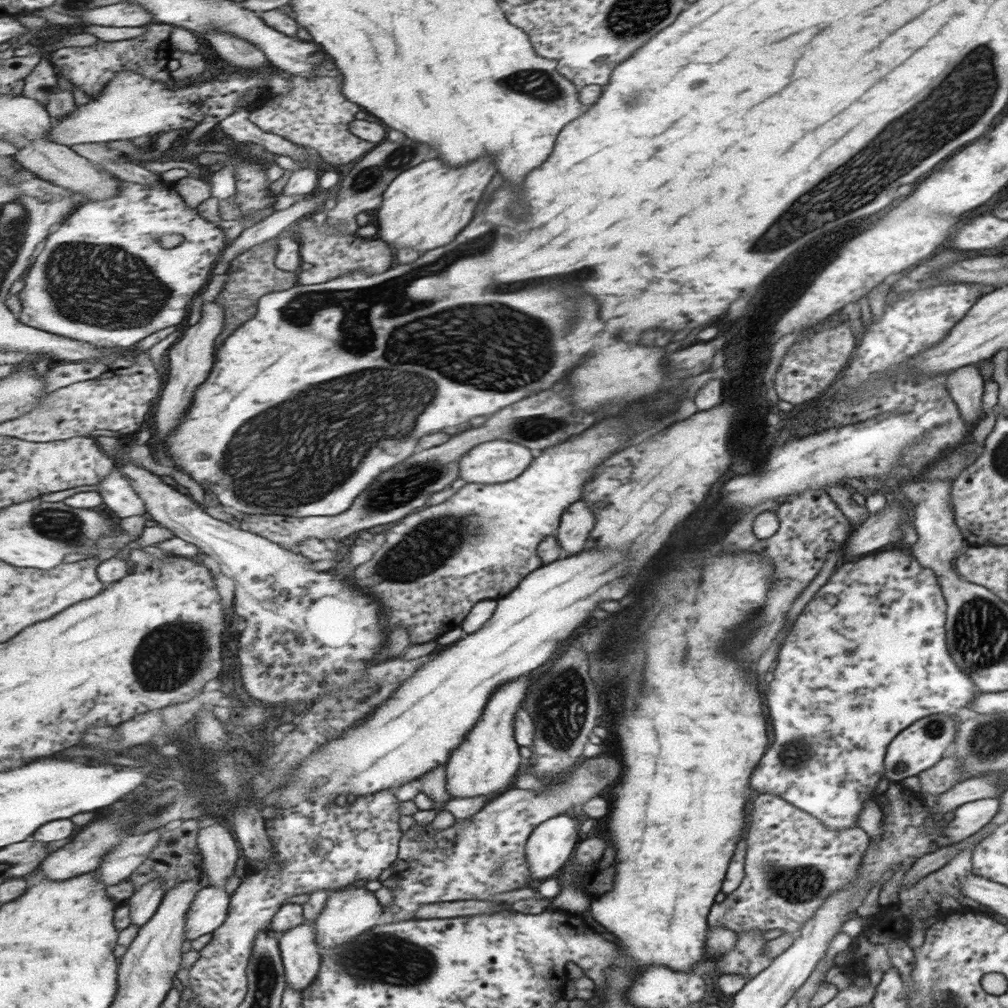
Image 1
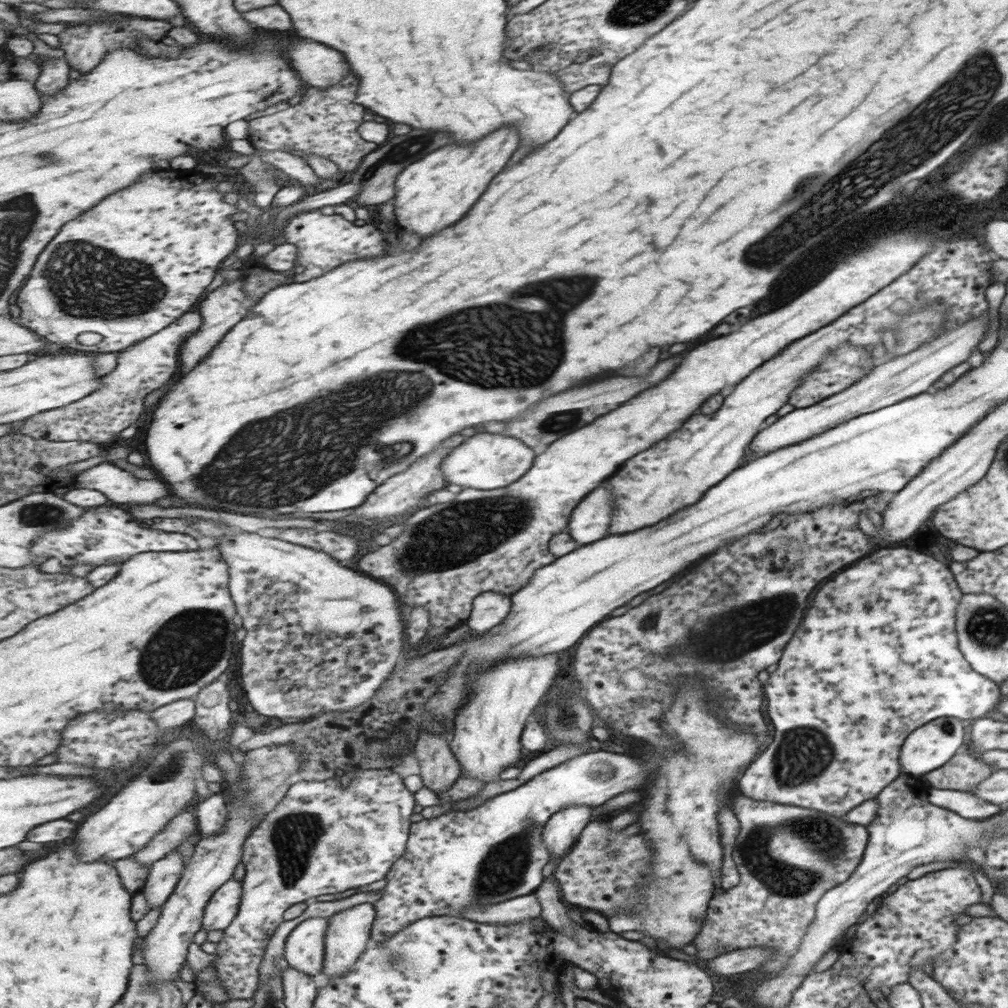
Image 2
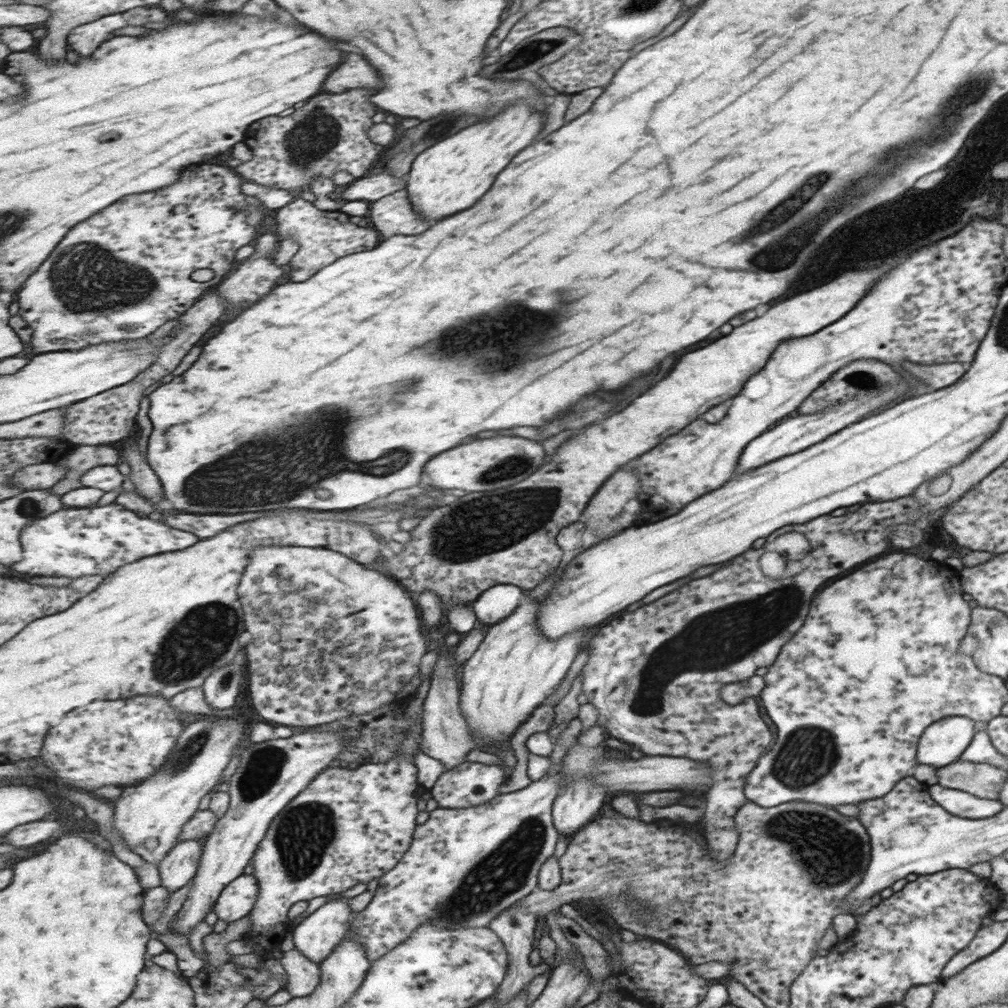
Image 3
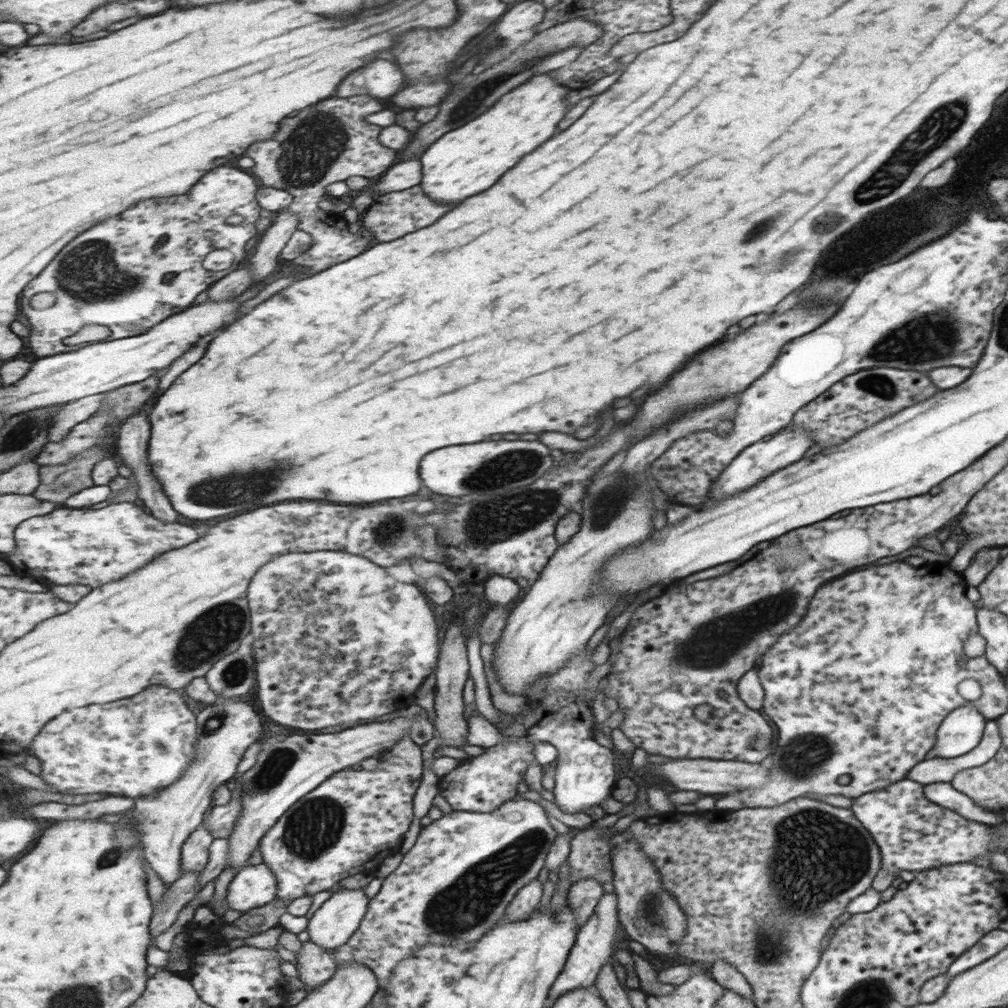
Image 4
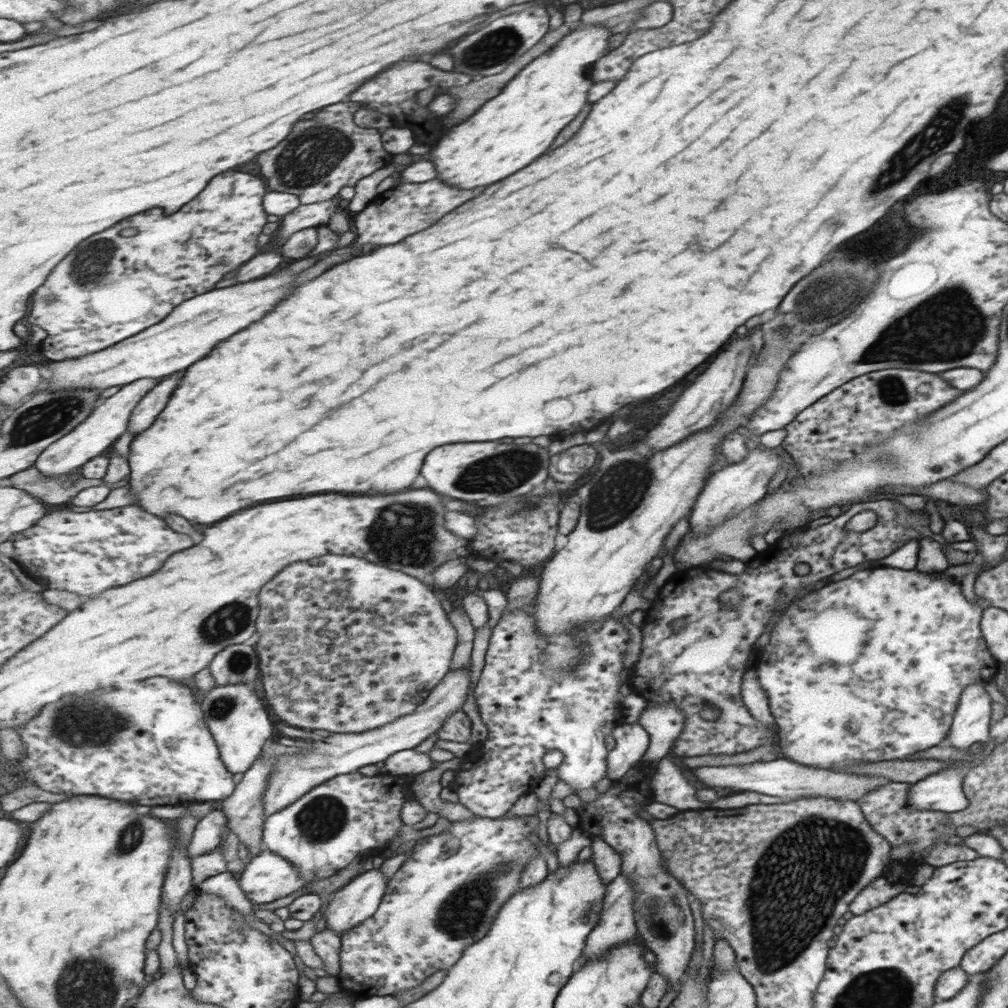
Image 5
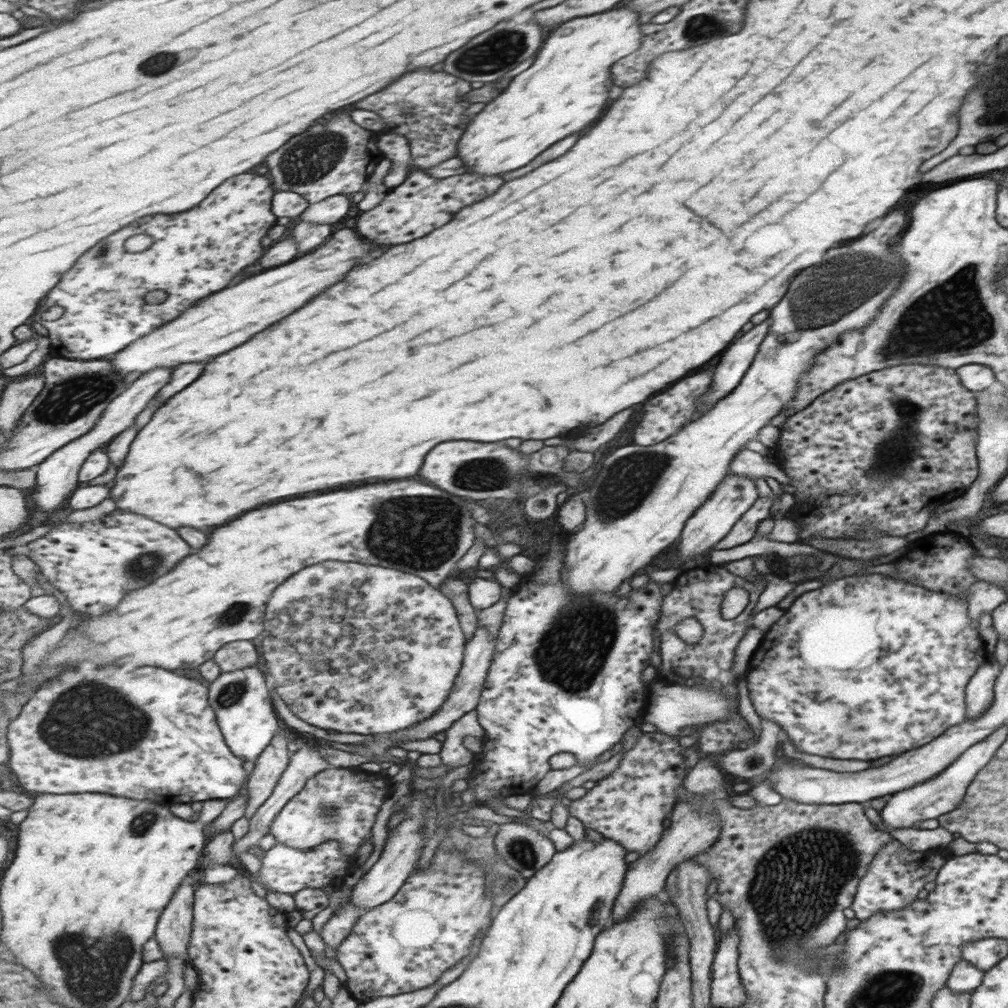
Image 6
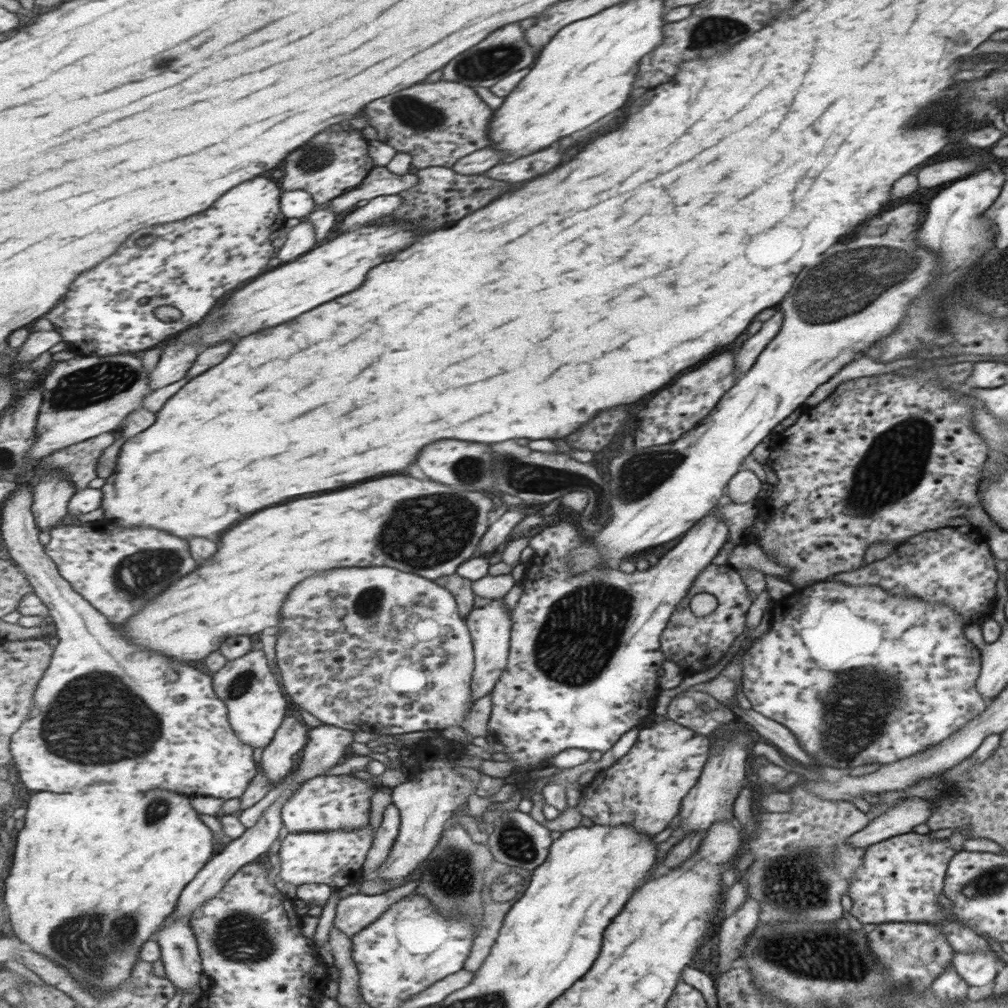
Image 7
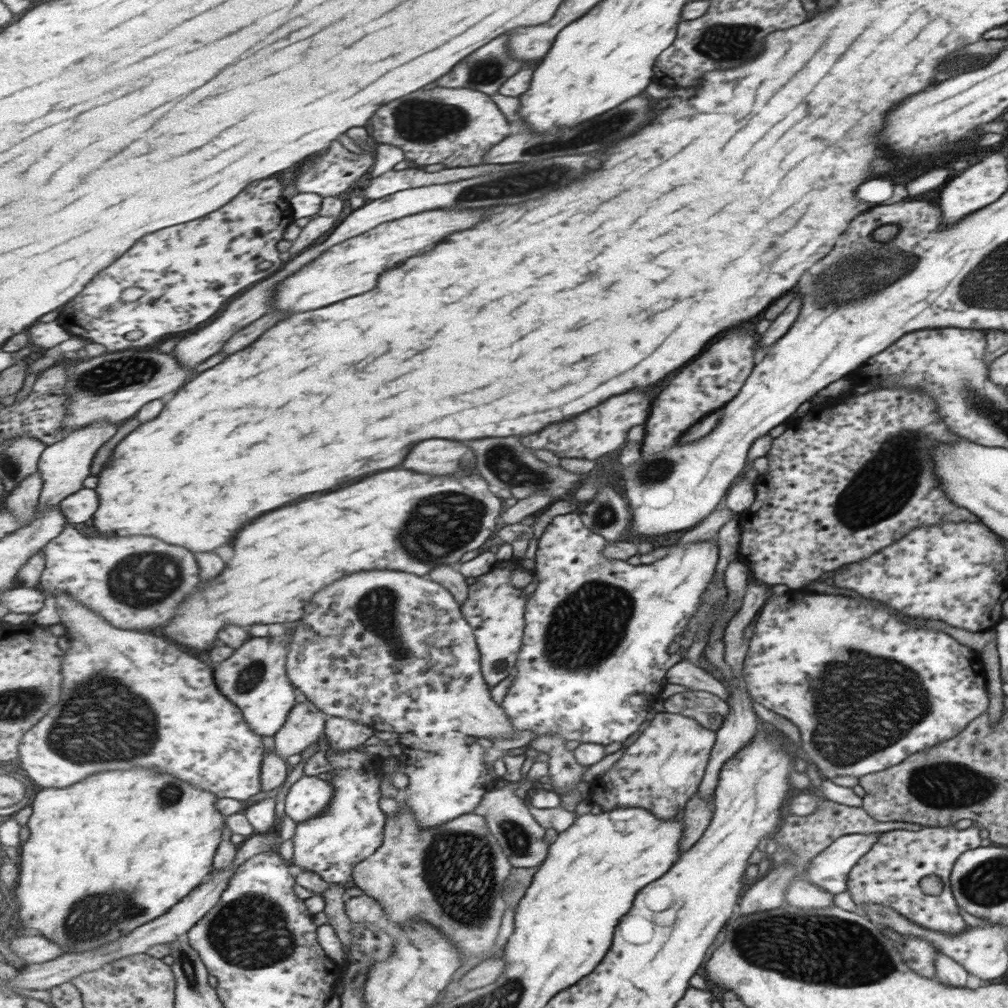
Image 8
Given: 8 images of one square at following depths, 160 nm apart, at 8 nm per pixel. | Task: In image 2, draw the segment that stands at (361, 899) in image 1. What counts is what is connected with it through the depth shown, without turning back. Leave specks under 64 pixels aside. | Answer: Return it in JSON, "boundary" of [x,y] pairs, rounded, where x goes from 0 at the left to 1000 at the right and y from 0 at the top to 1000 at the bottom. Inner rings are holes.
{"boundary":[[[358,897],[338,904],[326,911],[327,922],[323,929],[323,956],[319,965],[324,969],[342,968],[356,955],[369,931],[369,922],[375,911],[372,897]]]}

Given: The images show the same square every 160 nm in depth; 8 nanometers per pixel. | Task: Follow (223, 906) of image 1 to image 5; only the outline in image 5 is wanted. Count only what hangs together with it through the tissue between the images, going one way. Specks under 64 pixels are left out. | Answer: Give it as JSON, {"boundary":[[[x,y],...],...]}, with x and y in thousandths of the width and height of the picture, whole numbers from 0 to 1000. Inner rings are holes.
{"boundary":[[[265,841],[249,852],[237,873],[251,897],[273,895],[307,876],[286,851]]]}

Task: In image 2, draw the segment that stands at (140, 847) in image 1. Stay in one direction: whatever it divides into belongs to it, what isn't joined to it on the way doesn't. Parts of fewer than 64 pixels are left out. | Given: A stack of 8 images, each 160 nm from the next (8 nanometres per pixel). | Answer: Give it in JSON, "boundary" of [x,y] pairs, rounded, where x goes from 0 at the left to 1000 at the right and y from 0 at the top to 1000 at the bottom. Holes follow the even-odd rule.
{"boundary":[[[183,805],[174,811],[165,823],[158,826],[142,843],[130,850],[134,850],[138,855],[148,860],[180,839],[196,823],[196,810],[193,810],[191,806]]]}

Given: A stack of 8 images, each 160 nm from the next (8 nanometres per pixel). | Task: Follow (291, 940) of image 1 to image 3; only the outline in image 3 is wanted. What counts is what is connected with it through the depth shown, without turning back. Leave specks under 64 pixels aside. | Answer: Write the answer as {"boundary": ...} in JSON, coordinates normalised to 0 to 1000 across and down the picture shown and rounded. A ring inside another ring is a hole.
{"boundary":[[[330,893],[321,897],[303,913],[290,921],[294,941],[299,942],[301,948],[305,948],[309,954],[319,956],[339,938],[343,927],[349,922],[351,907],[352,905],[348,903],[346,895]]]}

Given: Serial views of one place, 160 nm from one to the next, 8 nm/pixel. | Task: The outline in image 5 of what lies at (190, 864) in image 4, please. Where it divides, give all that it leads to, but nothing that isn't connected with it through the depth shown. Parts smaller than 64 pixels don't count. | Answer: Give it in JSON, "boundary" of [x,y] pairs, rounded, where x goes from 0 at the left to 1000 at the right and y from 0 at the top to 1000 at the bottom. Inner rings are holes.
{"boundary":[[[210,804],[194,819],[192,830],[187,839],[189,852],[201,849],[215,842],[228,824],[228,813],[221,804]]]}

